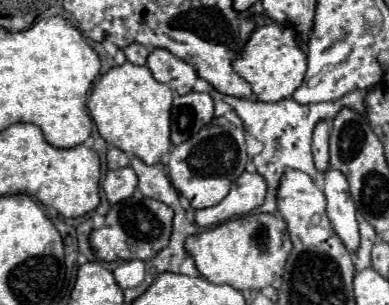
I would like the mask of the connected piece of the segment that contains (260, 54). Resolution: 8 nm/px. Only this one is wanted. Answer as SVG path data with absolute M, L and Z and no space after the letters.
M272 22L254 28L242 52L234 56L232 68L252 86L252 92L260 102L280 102L282 98L291 97L302 84L306 73L306 54L298 46L296 32L290 26L278 26Z

